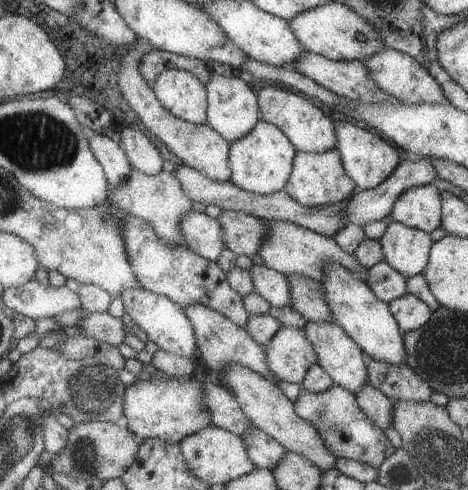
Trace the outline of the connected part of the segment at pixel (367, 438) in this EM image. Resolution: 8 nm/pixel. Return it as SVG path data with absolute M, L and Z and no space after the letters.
M336 383L320 393L310 392L300 385L298 397L293 402L293 410L298 417L316 429L332 457L354 460L376 469L395 450L382 430L362 413L354 396Z

